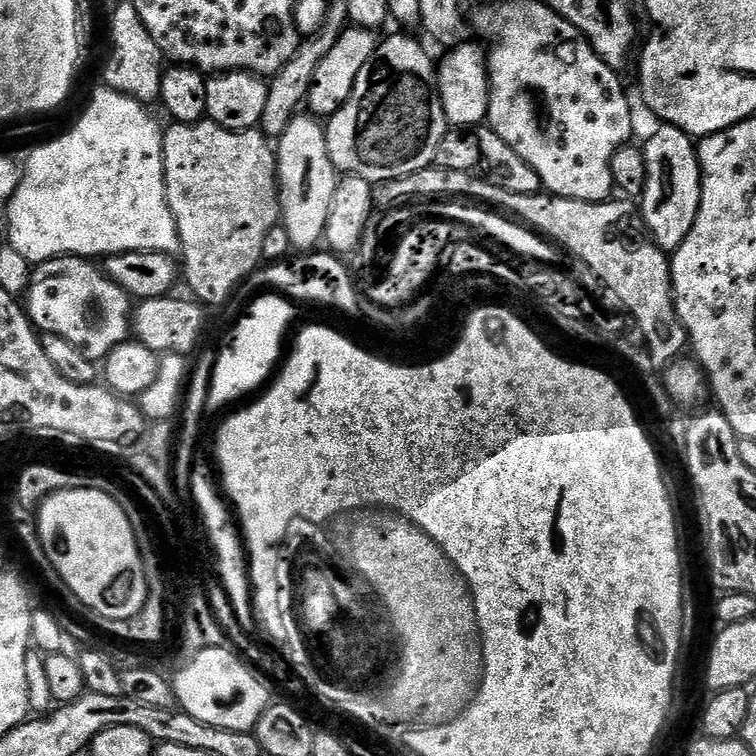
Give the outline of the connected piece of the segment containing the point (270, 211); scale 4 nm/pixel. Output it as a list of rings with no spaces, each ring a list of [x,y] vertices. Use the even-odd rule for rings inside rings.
[[[202,119],[197,124],[177,124],[173,123],[172,128],[165,127],[164,133],[164,185],[166,186],[166,198],[170,210],[174,214],[176,229],[180,235],[180,252],[182,253],[182,280],[188,283],[188,288],[193,297],[201,305],[224,304],[239,289],[240,285],[261,267],[262,264],[262,241],[270,230],[281,223],[280,215],[280,189],[274,186],[274,165],[276,162],[276,153],[274,144],[269,137],[265,136],[263,131],[253,130],[251,132],[235,132],[226,130],[218,126],[210,119]]]

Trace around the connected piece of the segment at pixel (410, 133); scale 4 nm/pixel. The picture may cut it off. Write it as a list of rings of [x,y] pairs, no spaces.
[[[388,36],[377,43],[366,66],[358,70],[350,98],[326,124],[328,157],[337,173],[366,178],[373,184],[383,184],[433,167],[438,154],[438,142],[442,142],[450,130],[442,110],[440,91],[436,88],[436,70],[437,65],[434,60],[432,64],[427,50],[408,36]]]

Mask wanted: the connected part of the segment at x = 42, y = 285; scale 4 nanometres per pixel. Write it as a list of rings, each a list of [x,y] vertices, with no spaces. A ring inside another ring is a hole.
[[[59,256],[56,260],[35,265],[26,293],[26,311],[33,328],[41,333],[65,339],[78,351],[83,352],[86,359],[100,362],[110,354],[110,350],[114,350],[114,346],[129,339],[134,304],[130,297],[104,274],[103,267],[96,265],[95,268],[90,261],[91,259],[82,256]]]

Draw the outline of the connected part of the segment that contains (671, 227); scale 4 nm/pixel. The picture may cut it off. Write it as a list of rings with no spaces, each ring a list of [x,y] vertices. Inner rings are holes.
[[[661,123],[659,127],[642,144],[646,186],[638,197],[638,207],[648,235],[663,252],[671,254],[686,242],[686,234],[690,234],[690,226],[694,226],[694,218],[698,218],[698,206],[702,202],[702,174],[696,153],[697,141],[672,124]]]

